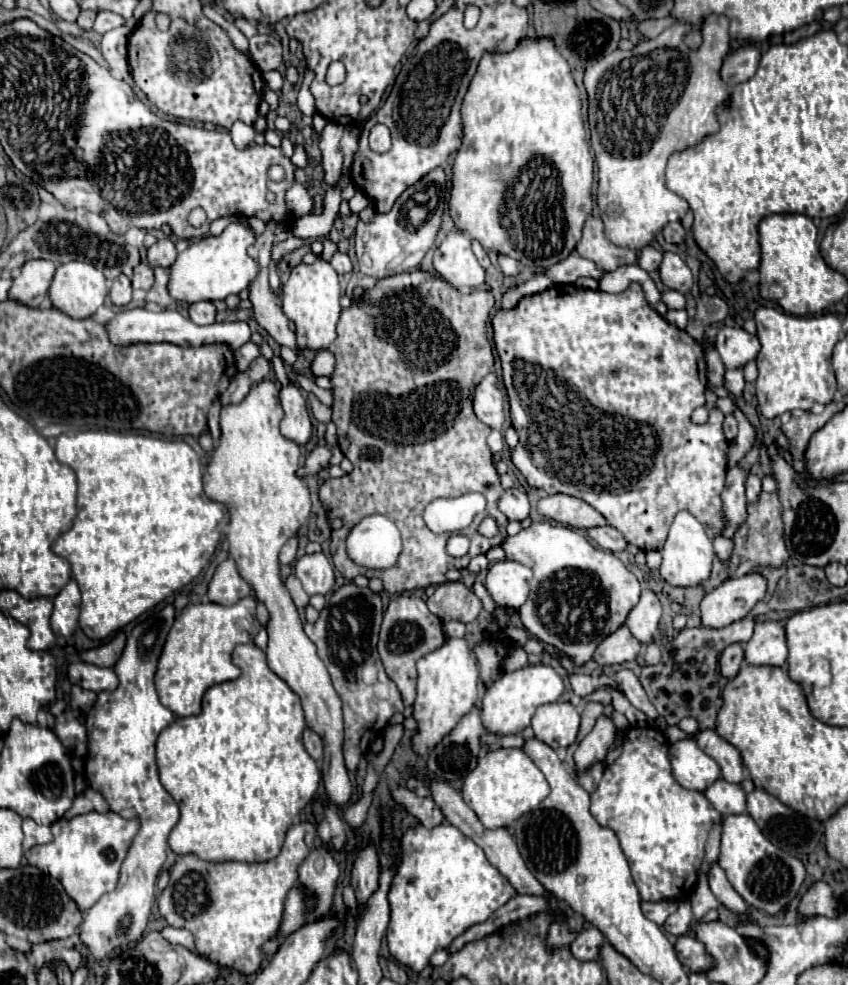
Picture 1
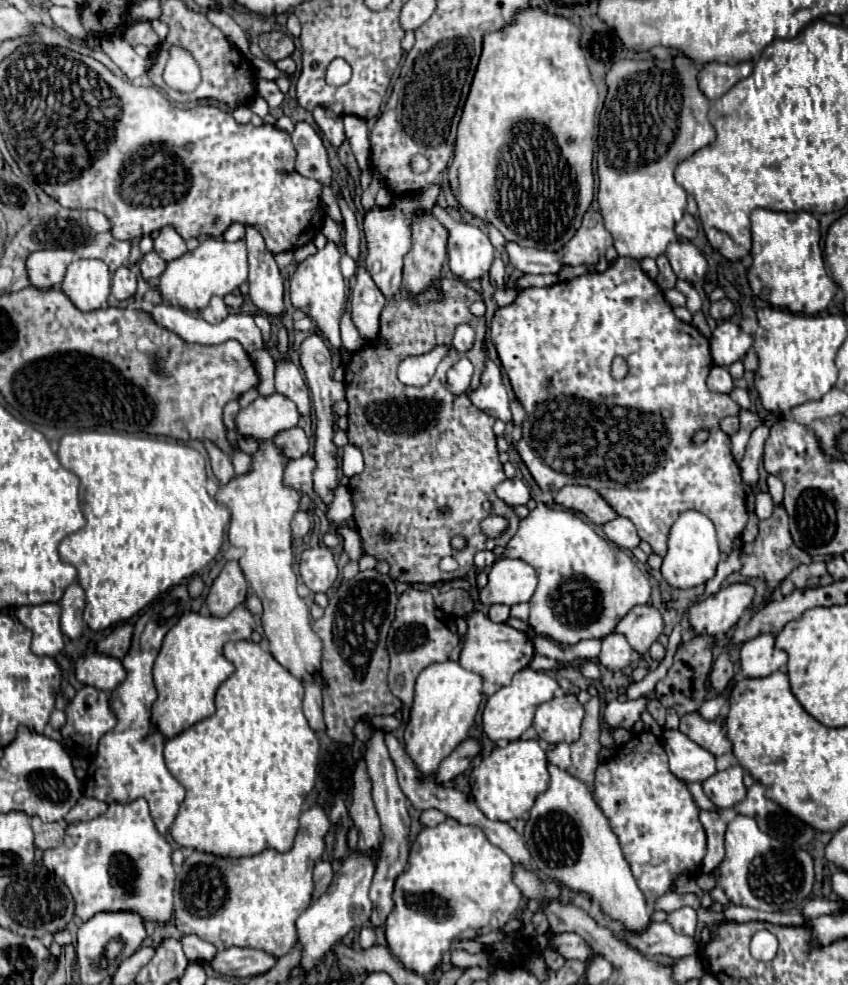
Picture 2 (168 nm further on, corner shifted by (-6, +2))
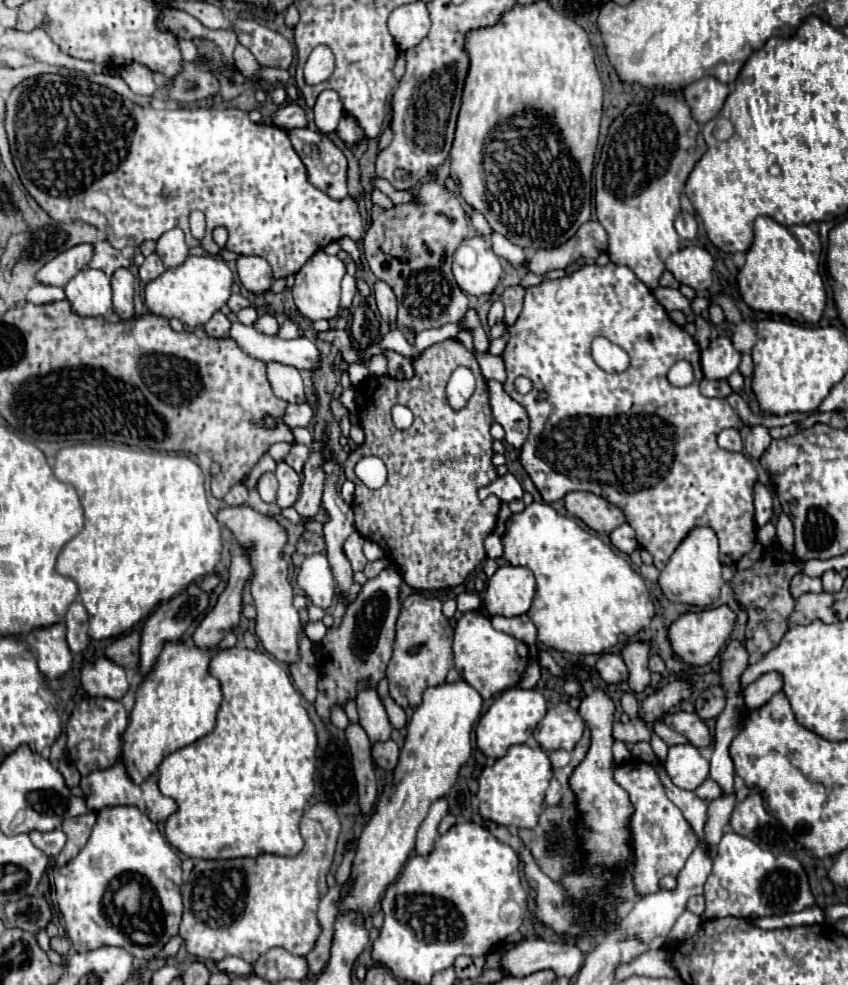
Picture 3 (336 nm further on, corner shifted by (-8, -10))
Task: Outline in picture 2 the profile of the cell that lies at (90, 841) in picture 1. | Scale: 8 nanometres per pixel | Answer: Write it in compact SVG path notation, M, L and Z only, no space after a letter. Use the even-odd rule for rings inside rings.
M136 799L134 803L128 805L112 803L104 815L98 815L90 821L66 825L64 841L54 849L44 851L42 863L62 877L62 881L66 883L76 901L76 917L82 921L88 921L92 915L100 911L118 911L118 909L140 911L144 919L152 921L168 921L172 915L172 887L174 887L174 867L170 855L172 847L156 831L148 811L148 803L144 799Z

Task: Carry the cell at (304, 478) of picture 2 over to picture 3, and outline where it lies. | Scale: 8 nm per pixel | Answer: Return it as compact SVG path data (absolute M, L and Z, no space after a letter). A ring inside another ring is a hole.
M284 461L278 463L278 467L276 467L274 473L276 473L276 479L280 483L280 487L278 487L278 499L276 499L278 507L282 507L282 509L284 507L292 507L296 503L296 499L298 499L300 475L290 465L286 465Z

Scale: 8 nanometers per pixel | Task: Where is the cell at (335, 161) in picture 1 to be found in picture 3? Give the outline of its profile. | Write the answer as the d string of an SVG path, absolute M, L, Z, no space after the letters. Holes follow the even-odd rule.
M326 89L318 95L314 111L314 123L322 133L332 133L338 127L338 119L342 117L342 101L340 95L332 89Z

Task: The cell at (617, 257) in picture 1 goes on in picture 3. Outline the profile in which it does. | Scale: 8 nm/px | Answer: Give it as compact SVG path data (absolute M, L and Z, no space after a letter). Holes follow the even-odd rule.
M586 221L574 237L552 249L536 249L528 259L530 273L546 273L550 269L566 269L574 261L594 261L608 249L608 237L598 221Z

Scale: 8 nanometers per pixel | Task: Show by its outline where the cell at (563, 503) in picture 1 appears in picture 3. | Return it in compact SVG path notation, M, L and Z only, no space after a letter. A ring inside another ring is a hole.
M572 491L564 497L564 501L568 513L582 519L596 533L610 533L626 521L622 509L594 493Z

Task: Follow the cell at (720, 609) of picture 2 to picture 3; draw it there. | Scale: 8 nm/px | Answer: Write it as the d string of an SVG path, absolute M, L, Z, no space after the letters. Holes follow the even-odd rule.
M720 605L716 609L704 609L704 611L696 611L696 613L684 613L680 615L670 627L668 627L668 639L672 643L674 655L688 663L688 665L706 665L710 663L730 641L730 633L732 633L732 625L736 621L734 611L728 605Z

